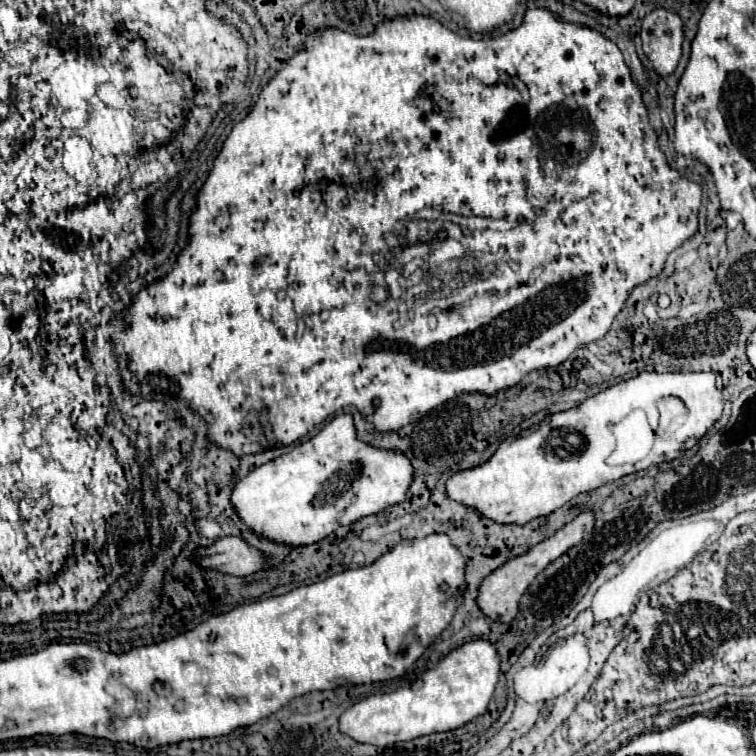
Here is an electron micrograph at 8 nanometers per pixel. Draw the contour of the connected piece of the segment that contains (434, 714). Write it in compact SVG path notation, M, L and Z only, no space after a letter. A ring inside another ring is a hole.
M475 639L453 649L437 667L423 673L421 687L401 687L393 693L371 695L349 707L341 719L341 733L359 743L381 747L381 739L409 741L415 737L451 731L483 715L499 679L499 653L485 639Z

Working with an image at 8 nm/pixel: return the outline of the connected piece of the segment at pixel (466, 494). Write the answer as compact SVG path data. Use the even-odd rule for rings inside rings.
M639 373L585 399L579 407L553 413L521 435L508 437L489 461L449 477L447 495L497 523L525 525L553 513L579 493L599 489L639 469L677 459L683 449L691 449L705 437L721 413L723 395L715 387L713 373ZM663 397L677 397L685 405L685 413L677 415L669 429L659 427L661 411L657 403ZM621 421L625 421L625 437L647 441L647 449L635 453L637 461L609 465L607 459L617 447L613 427Z

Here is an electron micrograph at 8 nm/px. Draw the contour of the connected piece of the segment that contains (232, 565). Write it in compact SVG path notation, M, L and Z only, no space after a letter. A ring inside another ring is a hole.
M223 537L207 549L197 549L195 561L227 575L253 575L267 569L267 557L239 537Z

